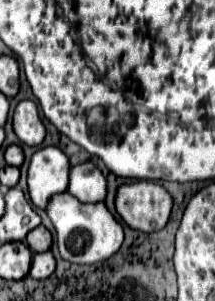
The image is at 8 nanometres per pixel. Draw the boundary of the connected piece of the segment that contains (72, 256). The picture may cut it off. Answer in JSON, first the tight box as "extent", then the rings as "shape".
{"extent":[47,193,123,263],"shape":[[[57,193],[47,203],[47,215],[57,231],[57,249],[61,257],[69,263],[97,263],[105,261],[123,243],[123,227],[115,221],[115,217],[109,213],[105,203],[83,203],[75,199],[73,195]]]}

